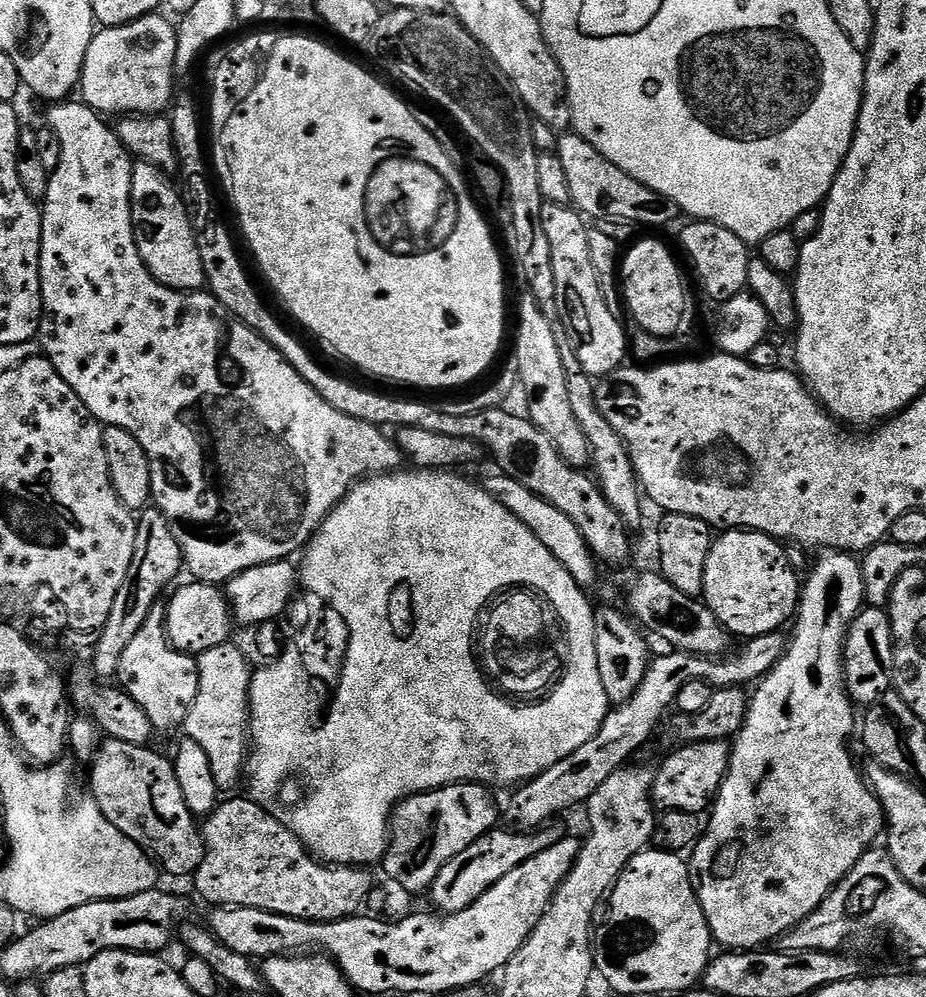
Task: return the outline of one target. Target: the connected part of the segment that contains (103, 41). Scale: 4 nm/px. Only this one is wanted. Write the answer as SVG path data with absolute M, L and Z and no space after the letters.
M160 15L143 16L138 18L138 22L117 28L100 28L93 35L86 50L86 62L78 85L79 95L84 95L81 96L83 103L89 108L101 114L160 114L169 107L168 99L172 100L174 96L172 80L174 81L177 25L167 15Z

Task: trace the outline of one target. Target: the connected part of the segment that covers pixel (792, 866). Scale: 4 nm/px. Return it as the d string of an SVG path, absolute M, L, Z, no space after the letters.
M829 551L812 568L808 581L803 581L800 589L800 603L794 613L794 623L791 625L792 636L787 641L784 656L772 667L769 672L755 685L756 693L751 693L748 701L748 710L744 714L744 725L736 733L730 744L728 758L728 775L720 783L716 791L714 803L711 805L712 817L708 820L708 829L703 829L702 835L697 839L690 852L690 875L692 888L696 892L698 902L706 914L706 922L712 931L713 941L721 949L735 950L737 952L750 952L763 949L771 942L779 941L785 932L789 932L794 925L802 922L832 892L832 887L838 883L856 865L858 858L873 847L872 839L883 833L886 828L884 811L880 808L880 799L868 787L861 769L856 768L852 756L848 753L848 735L853 735L854 720L852 724L853 701L850 699L844 682L844 640L848 637L848 627L852 625L857 614L865 607L864 583L862 582L860 560L855 555L847 552Z

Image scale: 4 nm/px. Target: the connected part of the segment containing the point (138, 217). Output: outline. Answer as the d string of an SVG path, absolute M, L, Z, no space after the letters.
M133 163L132 166L132 229L136 235L138 254L155 280L168 288L179 288L181 292L191 292L205 287L204 267L200 251L196 245L197 233L191 226L181 193L168 185L169 177L152 164Z

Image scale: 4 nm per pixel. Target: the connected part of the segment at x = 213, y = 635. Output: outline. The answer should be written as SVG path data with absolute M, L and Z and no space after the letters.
M187 582L172 597L167 597L168 604L164 608L164 629L168 642L178 652L198 658L206 650L214 650L214 646L222 646L233 639L234 621L232 609L228 606L228 597L215 584Z

